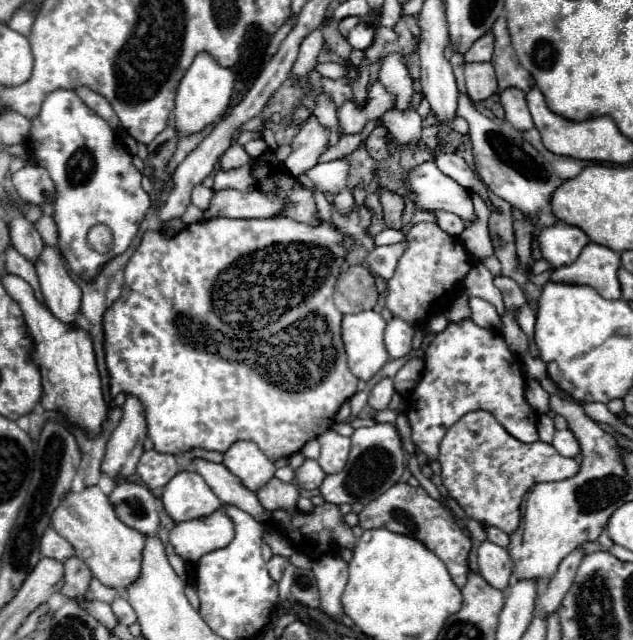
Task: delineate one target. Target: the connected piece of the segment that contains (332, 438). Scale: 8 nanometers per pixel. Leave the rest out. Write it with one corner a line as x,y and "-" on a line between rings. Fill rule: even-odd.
333,430
323,432
317,440
321,444
319,466
325,470
325,474
341,472
345,462
347,462
349,450
351,450
351,440
337,434
337,432
333,432

